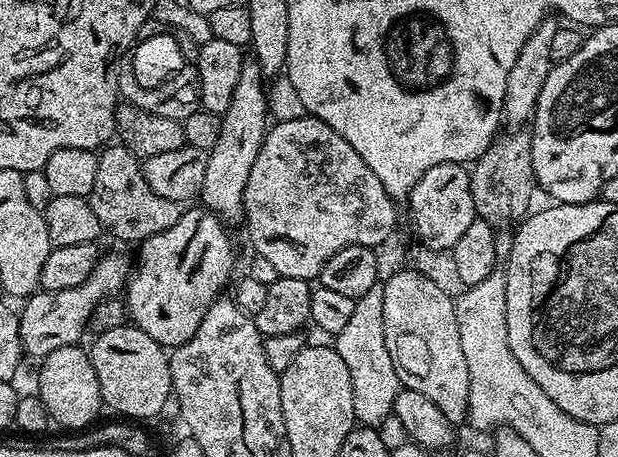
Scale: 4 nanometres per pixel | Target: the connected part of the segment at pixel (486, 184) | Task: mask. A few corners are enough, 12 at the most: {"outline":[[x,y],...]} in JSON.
{"outline":[[503,132],[469,170],[477,220],[510,227],[536,194],[530,133]]}

